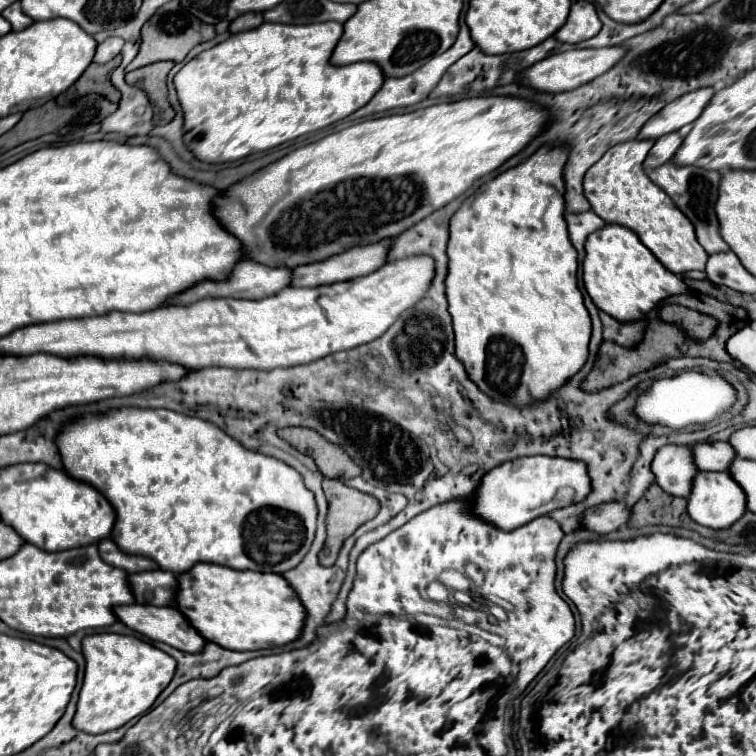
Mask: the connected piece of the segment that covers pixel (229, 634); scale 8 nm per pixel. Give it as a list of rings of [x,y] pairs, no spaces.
[[[197,564],[193,572],[185,576],[177,576],[179,580],[179,596],[175,608],[183,612],[193,626],[197,626],[201,636],[207,636],[209,642],[215,642],[227,650],[267,650],[267,648],[281,648],[285,644],[295,642],[301,638],[305,628],[307,612],[301,604],[301,598],[293,590],[293,586],[283,576],[273,574],[259,574],[259,572],[237,572],[233,568],[221,568],[217,564]]]

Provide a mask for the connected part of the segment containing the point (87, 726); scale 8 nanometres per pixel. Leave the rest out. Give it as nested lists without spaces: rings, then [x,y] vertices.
[[[91,634],[83,638],[83,656],[87,662],[83,688],[79,692],[73,726],[87,734],[115,730],[151,708],[157,696],[169,686],[175,674],[175,660],[135,636]]]

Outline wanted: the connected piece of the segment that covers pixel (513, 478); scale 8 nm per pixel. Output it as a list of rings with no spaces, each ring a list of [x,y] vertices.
[[[529,456],[529,458],[509,460],[487,472],[481,482],[481,488],[477,488],[473,496],[473,504],[477,516],[483,516],[483,520],[499,526],[501,530],[515,530],[517,526],[523,526],[533,518],[553,512],[557,506],[565,506],[567,502],[563,500],[555,502],[555,494],[559,490],[573,492],[571,502],[583,502],[591,492],[591,478],[587,464],[569,458]]]

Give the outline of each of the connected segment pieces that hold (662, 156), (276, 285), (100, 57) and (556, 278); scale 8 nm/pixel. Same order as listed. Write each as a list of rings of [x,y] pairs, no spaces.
[[[673,132],[661,140],[655,142],[655,146],[651,148],[651,152],[647,154],[643,168],[645,170],[653,170],[657,166],[663,166],[667,162],[671,162],[671,158],[675,156],[675,152],[679,150],[679,146],[683,144],[683,136],[679,132]]]
[[[243,260],[241,264],[237,264],[229,280],[221,284],[213,282],[197,284],[197,288],[191,288],[189,292],[185,292],[185,296],[179,296],[179,300],[173,300],[173,304],[169,306],[189,304],[193,300],[201,300],[201,296],[237,296],[237,298],[261,300],[287,288],[291,280],[293,280],[293,268],[287,266],[269,268],[253,260]]]
[[[107,38],[103,44],[99,44],[97,54],[95,54],[93,60],[95,60],[97,64],[109,62],[111,58],[115,58],[115,56],[121,52],[123,44],[125,44],[125,40],[121,40],[121,38]]]
[[[541,148],[537,154],[533,154],[527,162],[519,164],[517,168],[511,168],[491,182],[483,184],[475,196],[467,198],[463,206],[455,212],[451,218],[451,238],[447,246],[449,254],[449,274],[447,274],[447,300],[449,300],[449,314],[453,318],[453,330],[455,330],[455,356],[457,360],[465,366],[465,372],[469,380],[481,388],[489,398],[495,402],[511,404],[517,408],[525,408],[537,402],[543,402],[553,394],[557,388],[567,384],[587,362],[589,358],[589,340],[591,340],[591,318],[589,312],[583,304],[581,290],[577,286],[577,250],[569,242],[567,236],[567,222],[565,222],[565,200],[563,200],[563,164],[567,160],[567,150],[565,148]]]

